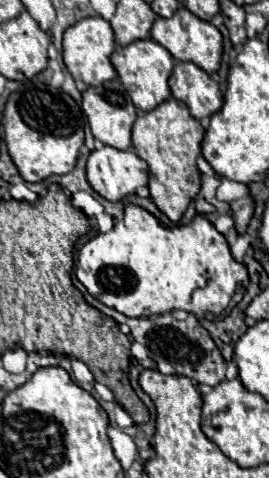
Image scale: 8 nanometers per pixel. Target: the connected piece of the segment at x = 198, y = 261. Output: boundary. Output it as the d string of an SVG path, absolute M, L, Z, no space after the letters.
M136 204L124 206L124 216L110 232L80 248L76 276L96 300L134 318L186 310L206 320L222 320L242 300L248 284L246 266L232 258L226 238L202 214L186 226L168 228Z

